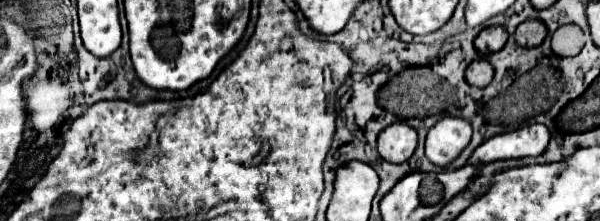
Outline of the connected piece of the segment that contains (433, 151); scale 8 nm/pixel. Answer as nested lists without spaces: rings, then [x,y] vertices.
[[[444,117],[428,131],[426,157],[438,167],[446,167],[464,151],[470,137],[472,127],[466,119]]]

